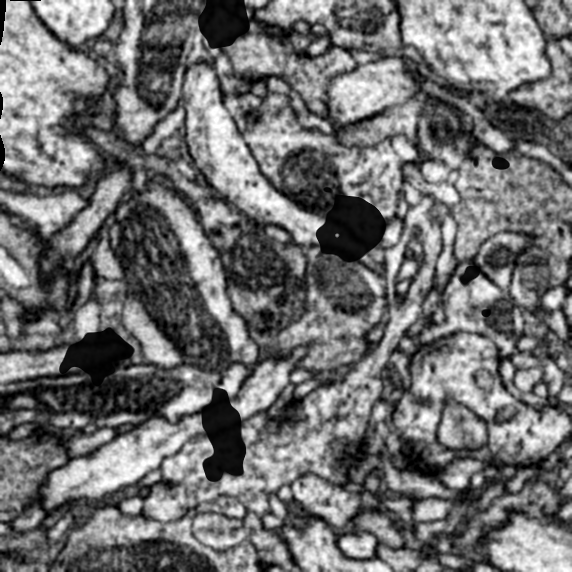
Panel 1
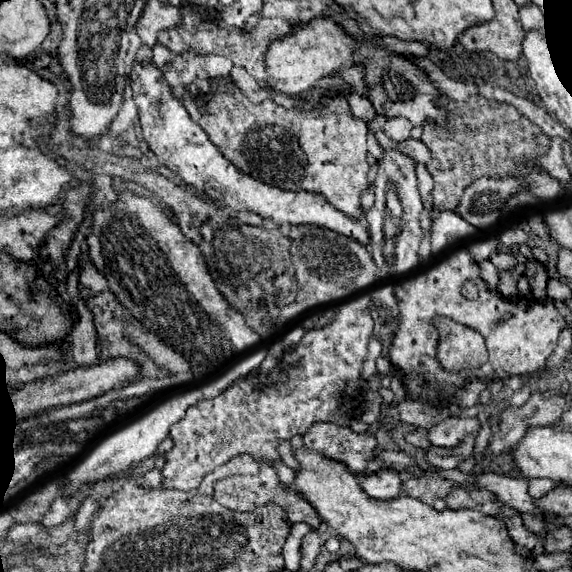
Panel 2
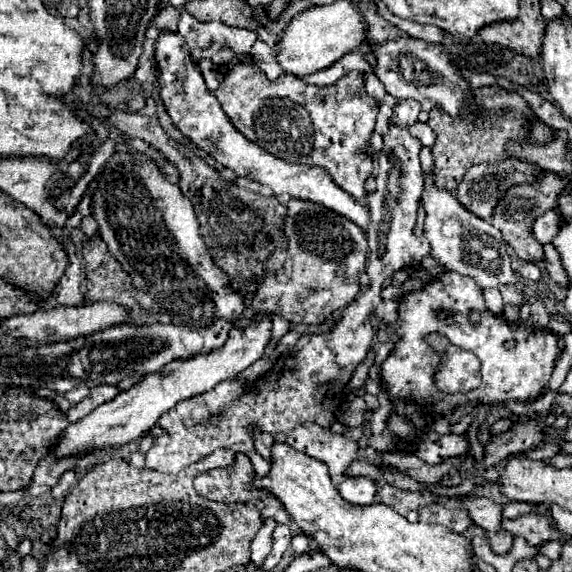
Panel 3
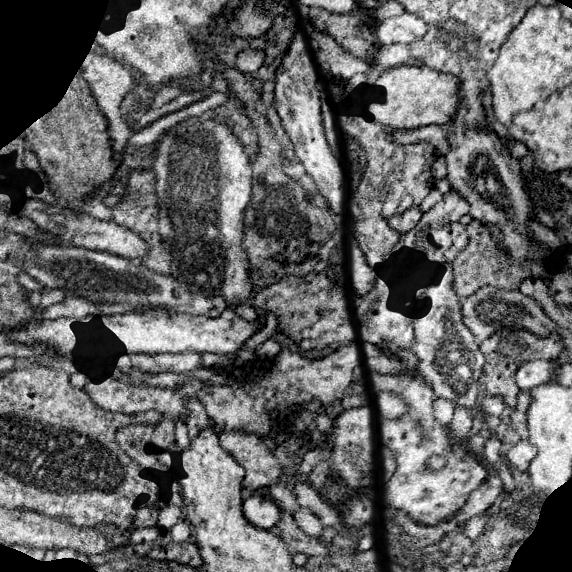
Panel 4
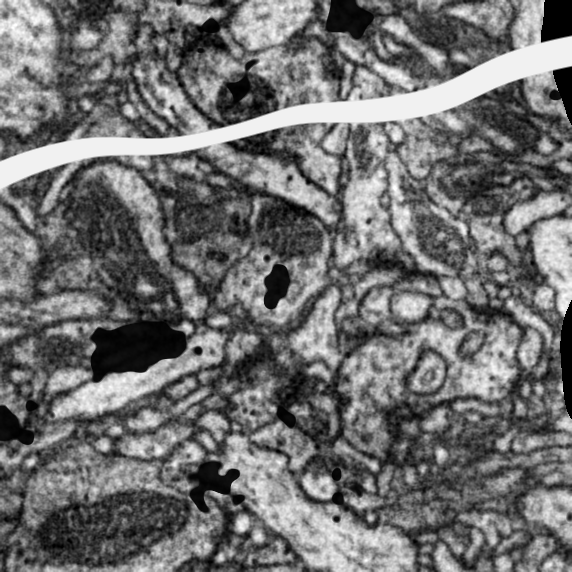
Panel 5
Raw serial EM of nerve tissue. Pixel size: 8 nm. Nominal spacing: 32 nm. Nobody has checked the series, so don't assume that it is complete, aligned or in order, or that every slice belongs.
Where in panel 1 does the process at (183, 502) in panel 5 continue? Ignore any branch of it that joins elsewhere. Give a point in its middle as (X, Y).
(116, 571)

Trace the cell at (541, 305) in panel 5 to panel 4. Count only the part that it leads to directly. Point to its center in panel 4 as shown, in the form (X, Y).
(520, 456)

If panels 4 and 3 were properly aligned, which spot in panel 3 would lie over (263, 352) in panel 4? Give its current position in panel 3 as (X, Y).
(284, 348)

